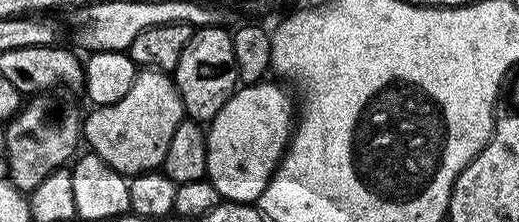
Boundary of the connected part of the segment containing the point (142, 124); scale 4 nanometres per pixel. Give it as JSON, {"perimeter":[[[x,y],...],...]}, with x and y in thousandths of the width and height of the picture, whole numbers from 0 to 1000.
{"perimeter":[[[272,315],[252,396],[220,468],[198,468],[164,523],[162,644],[177,698],[198,712],[214,766],[254,802],[277,775],[301,775],[326,716],[326,662],[337,586],[358,536],[356,482],[328,329]]]}

